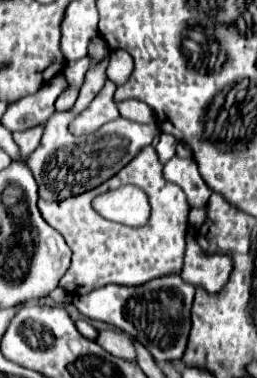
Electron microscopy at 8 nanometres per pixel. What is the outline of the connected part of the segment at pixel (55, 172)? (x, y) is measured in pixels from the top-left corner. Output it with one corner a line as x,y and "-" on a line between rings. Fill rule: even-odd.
107,59
103,61
103,65
91,67
87,71
85,83
79,91
79,99
73,105
73,109
63,111
63,113
55,111
45,125
45,133
41,137
39,147
31,155
27,155
27,167
31,169
31,173
37,181
39,197
45,201
63,201
63,199
81,195
89,189
95,189
97,185
111,179
119,169
123,169
139,153
139,149
143,149
143,145
149,145
153,141
153,137
159,135
159,127
155,123
141,125
141,123
135,123
135,121
123,119
123,117
119,117
111,123
105,123
101,129
97,129
91,135
75,137
69,131
69,123
93,101
95,93
107,81
105,67
107,67
-
119,161
121,161
121,167
119,167

